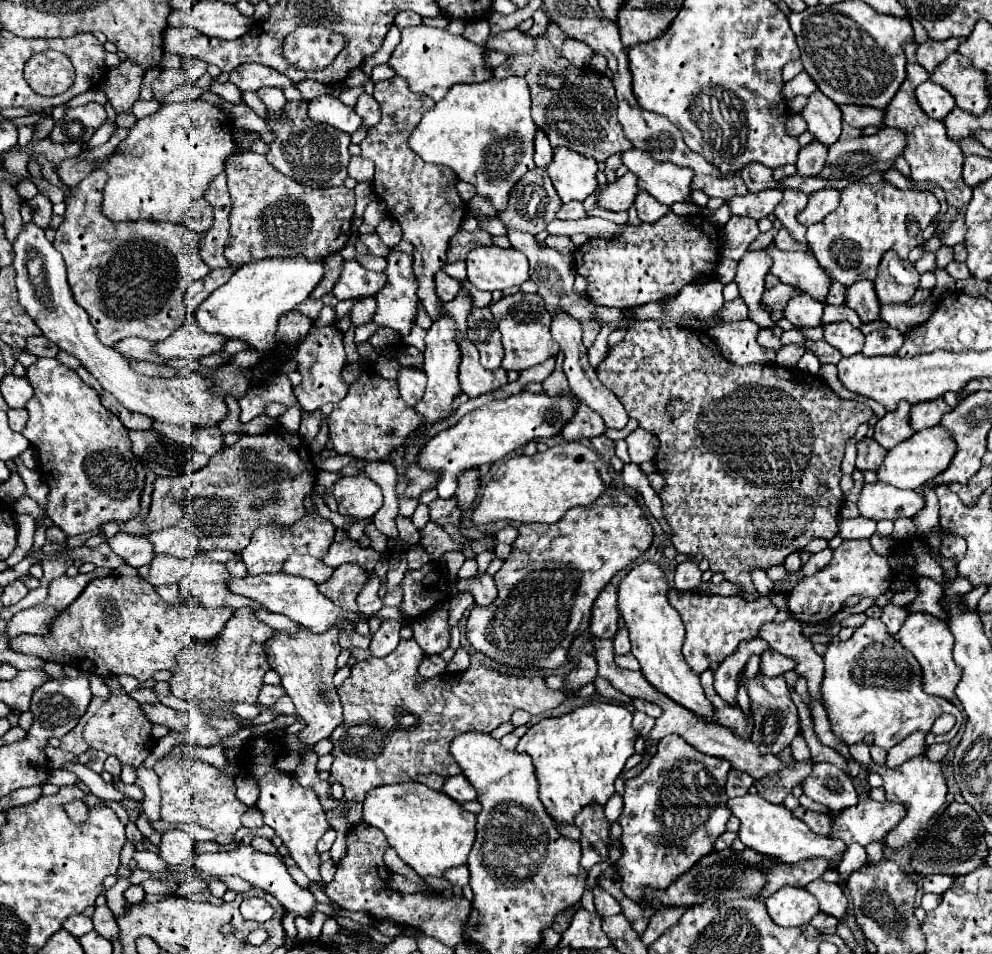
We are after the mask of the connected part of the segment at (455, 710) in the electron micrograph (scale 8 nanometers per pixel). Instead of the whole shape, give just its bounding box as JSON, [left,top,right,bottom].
[329,639,567,801]

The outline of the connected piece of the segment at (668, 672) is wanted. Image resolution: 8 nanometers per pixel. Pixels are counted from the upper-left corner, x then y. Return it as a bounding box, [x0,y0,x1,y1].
[617,561,713,719]

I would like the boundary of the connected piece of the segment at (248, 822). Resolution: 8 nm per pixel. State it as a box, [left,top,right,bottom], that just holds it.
[243,807,263,829]

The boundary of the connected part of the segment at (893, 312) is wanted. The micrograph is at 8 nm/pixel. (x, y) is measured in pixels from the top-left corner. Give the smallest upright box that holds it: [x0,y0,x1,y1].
[879,299,933,333]

